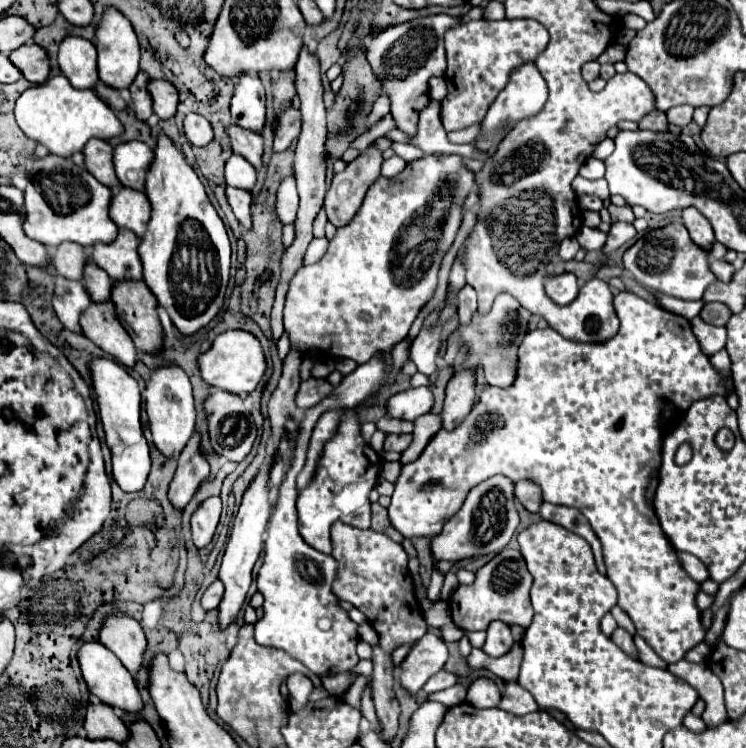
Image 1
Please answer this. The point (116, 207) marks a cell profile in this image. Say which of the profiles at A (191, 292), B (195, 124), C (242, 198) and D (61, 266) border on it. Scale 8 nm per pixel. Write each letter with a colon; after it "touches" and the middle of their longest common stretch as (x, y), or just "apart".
A: touches (150, 212)
B: apart
C: apart
D: apart

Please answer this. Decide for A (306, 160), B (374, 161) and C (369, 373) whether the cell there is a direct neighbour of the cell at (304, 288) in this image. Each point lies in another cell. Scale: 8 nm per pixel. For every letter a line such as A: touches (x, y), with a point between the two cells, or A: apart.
A: touches (285, 298)
B: touches (361, 203)
C: touches (384, 362)

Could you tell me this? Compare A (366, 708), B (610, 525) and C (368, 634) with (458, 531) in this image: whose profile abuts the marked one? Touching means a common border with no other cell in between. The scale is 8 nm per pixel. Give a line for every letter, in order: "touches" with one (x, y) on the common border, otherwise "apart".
A: apart
B: touches (468, 494)
C: apart

